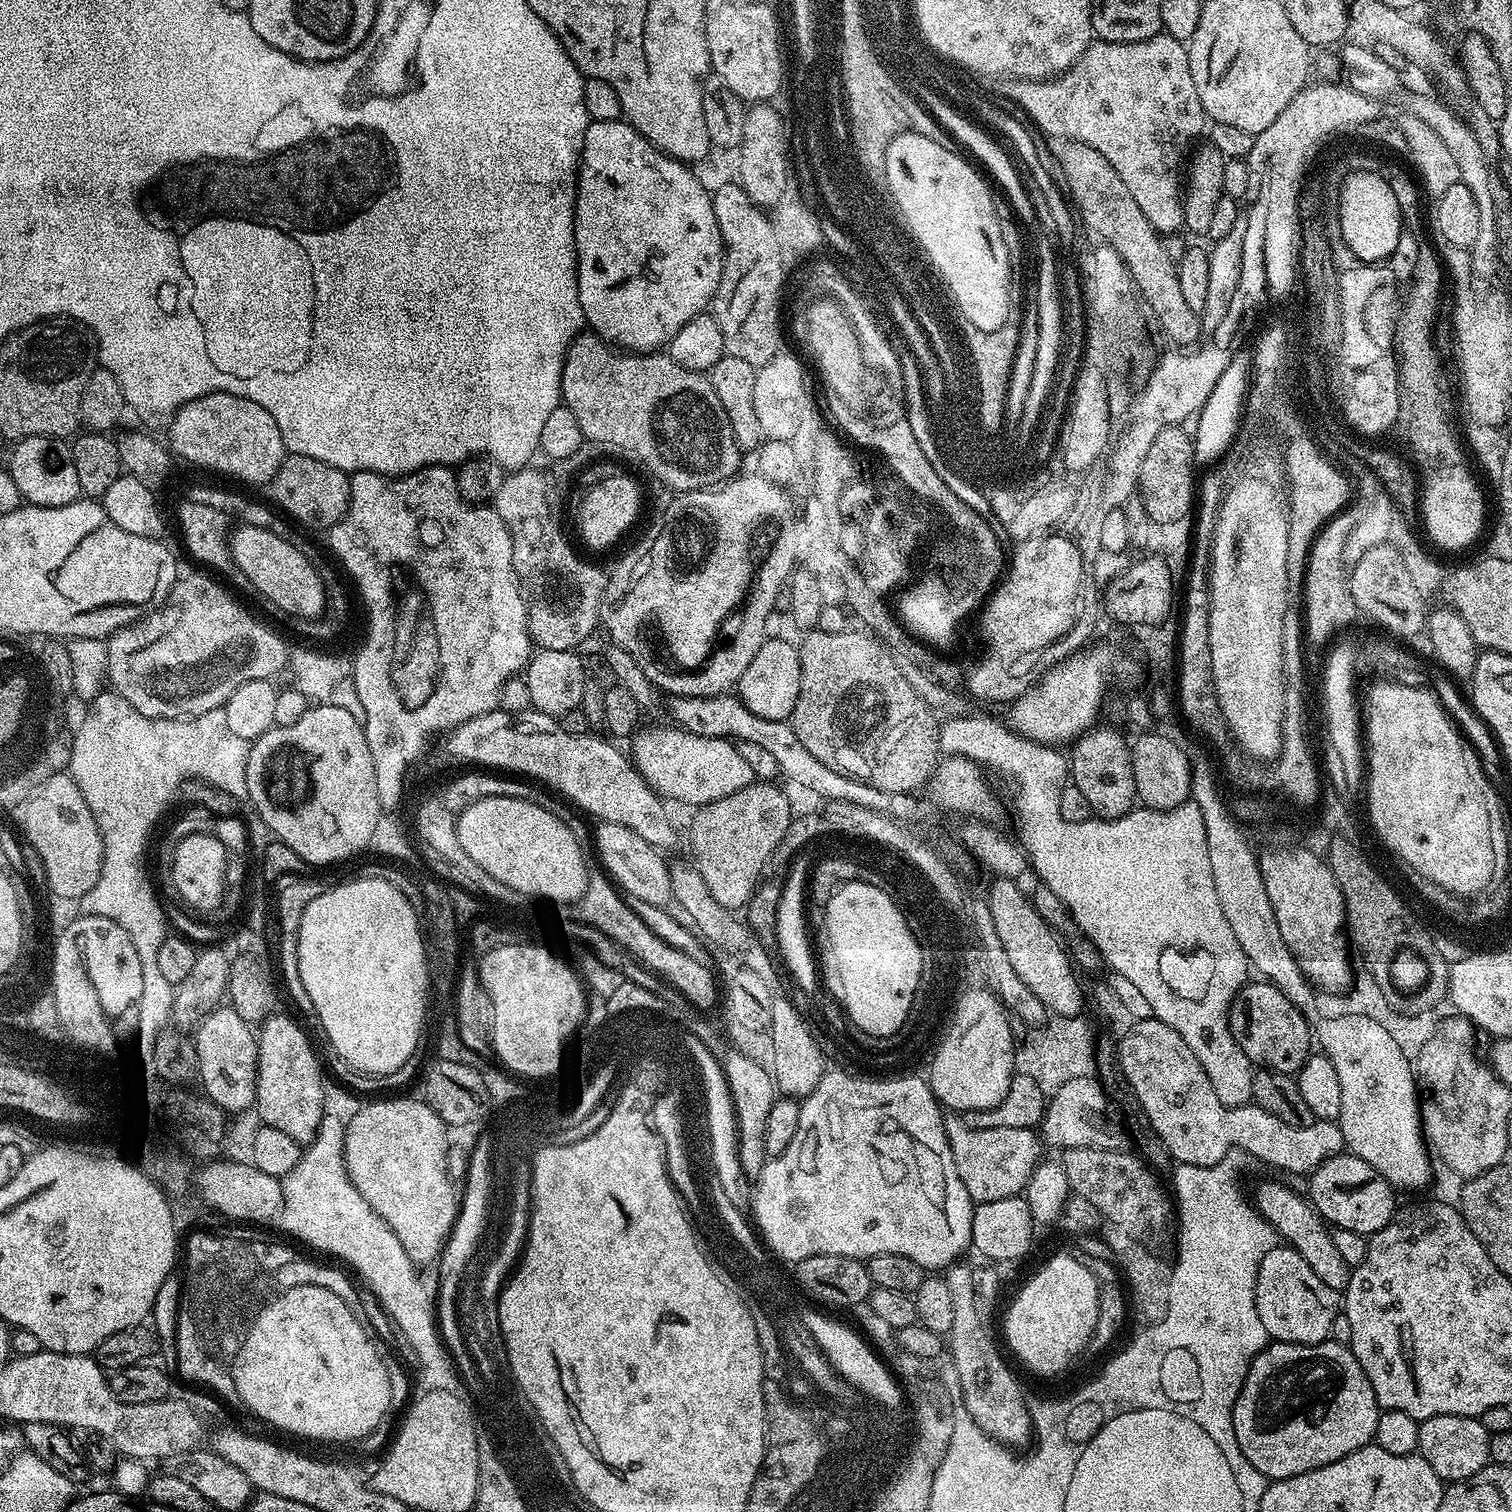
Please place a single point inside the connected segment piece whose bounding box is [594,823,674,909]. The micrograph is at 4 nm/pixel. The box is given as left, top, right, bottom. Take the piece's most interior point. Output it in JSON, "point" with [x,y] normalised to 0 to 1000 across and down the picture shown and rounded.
{"point":[421,574]}

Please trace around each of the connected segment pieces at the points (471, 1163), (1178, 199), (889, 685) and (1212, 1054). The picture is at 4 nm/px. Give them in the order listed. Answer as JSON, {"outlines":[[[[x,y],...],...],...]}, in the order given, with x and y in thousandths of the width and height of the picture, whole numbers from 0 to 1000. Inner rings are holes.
{"outlines":[[[[321,754],[313,755],[310,765],[309,779],[307,782],[307,790],[305,789],[302,806],[300,812],[292,826],[292,830],[289,834],[290,852],[288,852],[288,866],[290,872],[290,881],[296,891],[297,895],[300,896],[304,890],[306,890],[306,880],[303,872],[303,859],[304,853],[303,851],[306,843],[308,843],[309,831],[315,827],[315,823],[320,817],[318,814],[319,804],[320,804],[320,787],[321,786]]],[[[768,22],[760,26],[747,28],[747,29],[723,28],[720,29],[718,34],[716,36],[716,38],[712,40],[704,50],[698,51],[692,54],[675,53],[670,55],[669,58],[669,63],[672,65],[671,68],[677,71],[677,75],[688,84],[688,87],[690,87],[691,90],[694,91],[698,91],[698,90],[699,90],[700,92],[704,93],[703,94],[718,95],[724,99],[726,99],[726,102],[729,102],[729,104],[731,104],[731,107],[739,114],[739,118],[742,118],[742,120],[745,120],[745,126],[747,126],[747,131],[750,131],[750,134],[753,135],[753,139],[755,139],[755,142],[758,143],[760,147],[762,148],[765,153],[772,155],[772,153],[781,153],[781,151],[784,150],[782,114],[780,116],[780,110],[782,110],[782,112],[784,110],[784,104],[787,101],[786,97],[787,97],[796,87],[796,89],[798,87],[798,77],[796,75],[796,71],[795,70],[795,65],[792,65],[792,59],[790,58],[790,52],[787,49],[787,38],[786,38],[784,27],[777,26],[776,24]]],[[[537,417],[534,419],[532,424],[528,424],[529,429],[529,456],[528,456],[528,464],[525,467],[522,478],[525,485],[528,487],[528,491],[533,493],[538,501],[548,507],[549,509],[556,513],[562,513],[562,515],[569,518],[573,518],[575,521],[580,521],[581,522],[605,524],[607,522],[616,517],[622,502],[622,496],[622,481],[620,476],[616,471],[617,469],[611,461],[606,457],[605,453],[602,452],[597,446],[597,441],[589,434],[591,432],[579,420],[573,417],[560,417],[554,419],[546,419],[542,417]]],[[[643,472],[643,479],[630,479],[630,484],[632,484],[632,481],[635,481],[635,487],[632,487],[632,495],[638,495],[638,481],[643,481],[643,484],[640,484],[640,487],[643,487],[643,492],[646,492],[646,497],[648,497],[648,500],[661,500],[661,508],[664,508],[664,511],[669,511],[669,513],[672,513],[671,521],[677,521],[677,529],[675,529],[675,534],[671,537],[671,540],[677,540],[677,545],[671,543],[671,550],[680,563],[682,574],[689,583],[690,587],[693,587],[709,603],[712,612],[718,616],[716,618],[728,630],[729,637],[733,638],[742,647],[747,648],[751,653],[752,657],[759,663],[759,667],[762,669],[760,670],[764,674],[771,676],[771,679],[774,679],[774,681],[779,681],[782,689],[784,689],[784,692],[787,692],[787,694],[790,694],[790,700],[792,700],[792,702],[795,702],[795,708],[798,708],[798,710],[800,713],[800,718],[803,718],[803,724],[806,724],[810,732],[814,734],[820,730],[826,729],[828,728],[829,704],[816,689],[815,682],[812,681],[812,669],[815,665],[815,661],[820,657],[821,653],[826,647],[827,638],[821,626],[819,624],[819,621],[816,619],[816,616],[813,614],[813,610],[811,608],[811,605],[808,603],[808,597],[806,595],[806,589],[803,586],[803,580],[798,564],[798,547],[796,546],[795,538],[792,532],[786,528],[783,532],[772,536],[754,533],[745,537],[740,542],[723,541],[718,544],[705,544],[702,541],[702,538],[700,536],[700,525],[702,520],[707,518],[708,516],[707,501],[704,498],[703,500],[700,494],[681,489],[675,486],[670,483],[666,478],[653,479],[655,474],[653,472]]]]}

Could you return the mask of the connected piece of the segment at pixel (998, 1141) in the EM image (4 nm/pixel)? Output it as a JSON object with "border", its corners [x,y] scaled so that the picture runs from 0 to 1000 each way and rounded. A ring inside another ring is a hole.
{"border":[[[630,740],[632,741],[624,741],[624,749],[627,751],[634,779],[636,780],[636,784],[639,784],[644,795],[649,796],[675,790],[679,786],[680,780],[689,765],[689,757],[686,749],[680,746],[644,747],[639,745],[637,740]]]}

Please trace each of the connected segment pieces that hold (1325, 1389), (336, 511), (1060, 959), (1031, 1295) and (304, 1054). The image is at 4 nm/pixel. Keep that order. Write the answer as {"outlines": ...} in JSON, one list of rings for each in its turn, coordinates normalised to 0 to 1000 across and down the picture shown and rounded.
{"outlines":[[[[841,888],[828,899],[815,931],[815,940],[821,962],[825,965],[827,970],[829,970],[829,972],[842,979],[864,975],[864,972],[885,967],[885,964],[890,964],[890,962],[908,954],[913,933],[909,917],[906,917],[901,903],[898,903],[898,898],[896,898],[894,891],[883,888]]],[[[190,300],[180,317],[179,325],[186,339],[191,339],[198,347],[216,351],[228,342],[231,332],[231,319],[231,313],[216,308],[216,306],[210,306],[210,303]]],[[[661,581],[657,583],[653,587],[652,597],[655,602],[655,607],[657,607],[657,615],[660,615],[660,621],[663,622],[663,628],[665,628],[665,634],[668,634],[668,639],[671,639],[671,642],[676,647],[676,649],[679,649],[679,652],[685,653],[685,657],[692,661],[693,665],[696,664],[701,667],[701,670],[704,673],[714,673],[718,669],[716,667],[718,667],[718,656],[717,653],[714,654],[714,651],[712,649],[713,643],[707,630],[704,630],[703,626],[696,620],[696,616],[690,612],[690,607],[685,604],[685,599],[682,598],[683,595],[673,587],[671,583]]],[[[696,831],[677,850],[667,865],[664,884],[669,894],[683,907],[696,910],[711,900],[718,890],[720,878],[726,874],[725,853],[728,850],[716,833]]],[[[175,672],[173,677],[171,678],[171,680],[171,685],[169,685],[169,727],[168,735],[170,735],[170,737],[172,737],[171,743],[173,744],[181,746],[181,747],[187,747],[187,750],[190,750],[192,753],[194,753],[200,758],[206,757],[207,753],[209,752],[209,748],[212,744],[212,741],[216,737],[216,733],[214,733],[214,712],[212,710],[211,702],[209,702],[210,696],[210,694],[204,694],[203,690],[201,689],[201,686],[198,685],[198,683],[197,683],[196,680],[194,680],[193,677],[190,677],[190,672]]]]}

